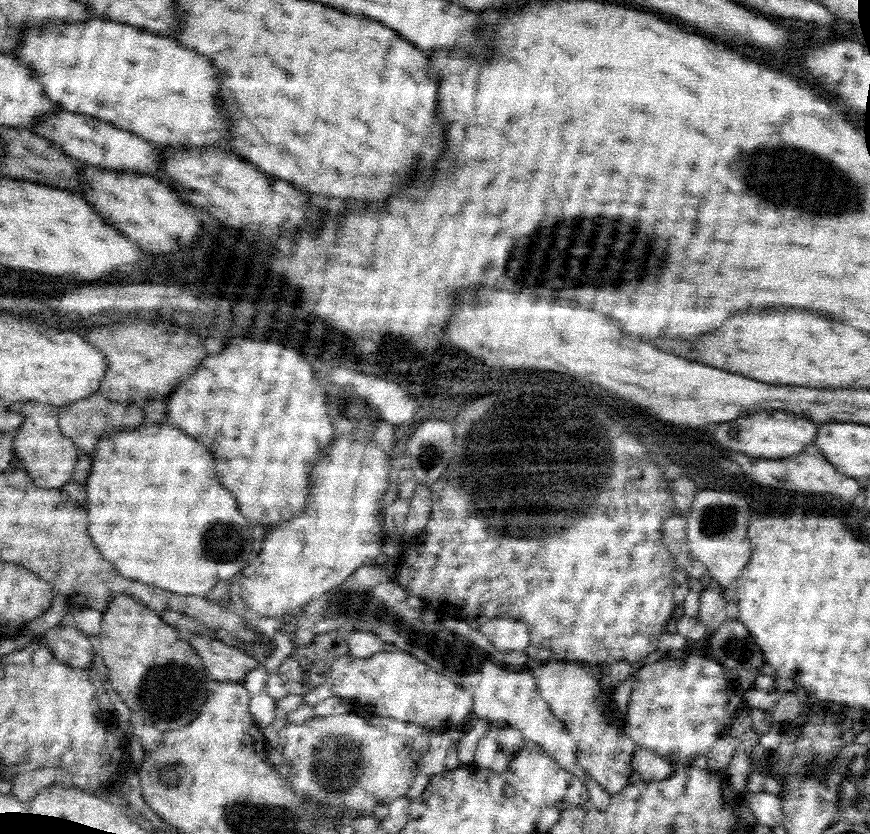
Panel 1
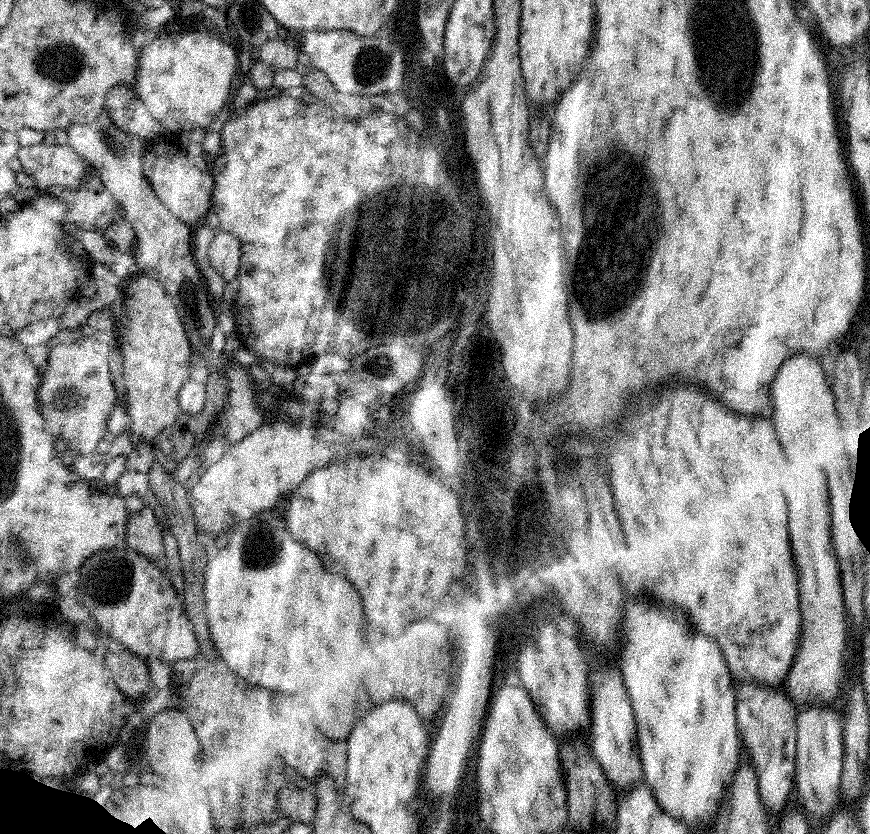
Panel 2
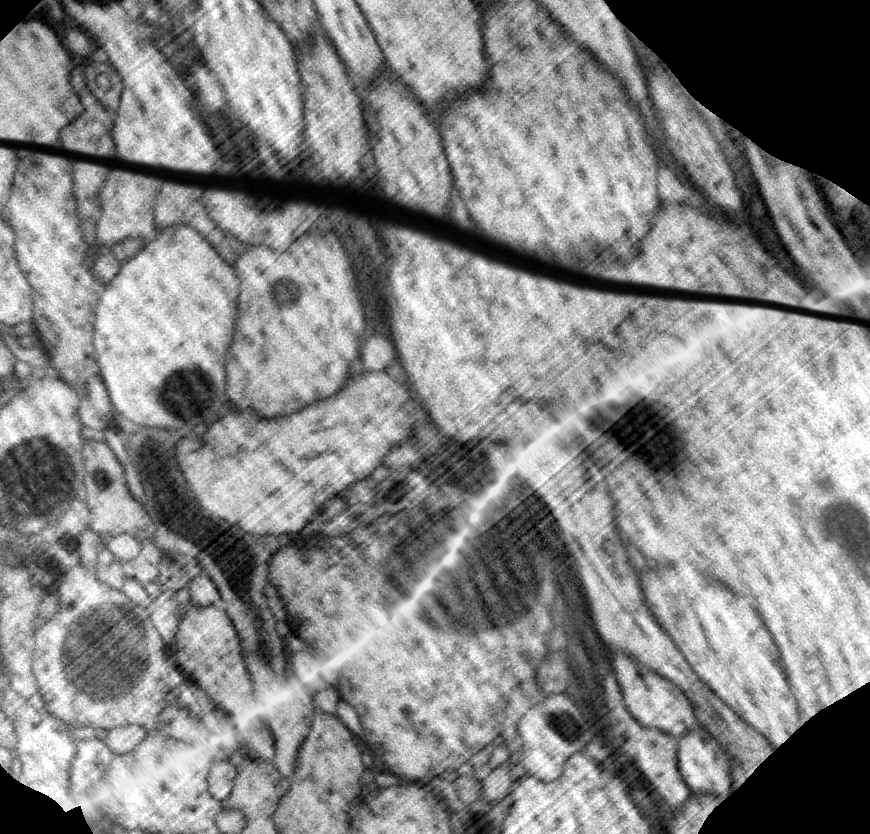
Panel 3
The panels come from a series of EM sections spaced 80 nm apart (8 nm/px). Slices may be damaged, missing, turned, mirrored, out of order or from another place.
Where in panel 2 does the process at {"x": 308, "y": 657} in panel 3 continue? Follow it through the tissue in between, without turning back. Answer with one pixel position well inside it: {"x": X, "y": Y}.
{"x": 224, "y": 252}

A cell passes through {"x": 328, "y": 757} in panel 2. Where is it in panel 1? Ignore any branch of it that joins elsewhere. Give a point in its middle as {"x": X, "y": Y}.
{"x": 50, "y": 457}

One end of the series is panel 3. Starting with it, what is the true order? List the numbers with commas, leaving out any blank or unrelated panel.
3, 1, 2

